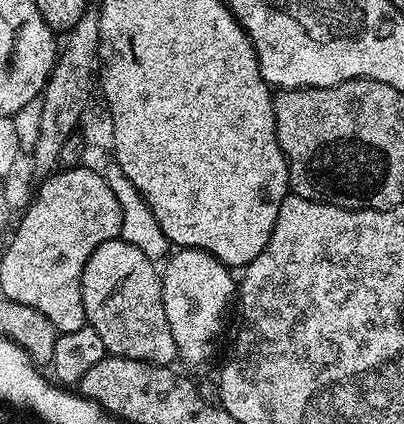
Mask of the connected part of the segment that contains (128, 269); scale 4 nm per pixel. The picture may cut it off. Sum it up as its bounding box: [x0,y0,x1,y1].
[82,238,178,364]

